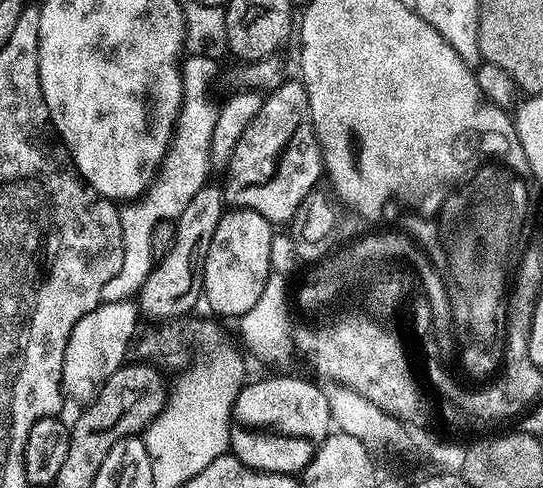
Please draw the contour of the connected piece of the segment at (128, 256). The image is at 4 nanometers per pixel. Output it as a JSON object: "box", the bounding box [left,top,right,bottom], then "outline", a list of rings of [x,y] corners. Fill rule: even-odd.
{"box":[102,55,217,304],"outline":[[[185,55],[180,66],[180,82],[184,87],[184,102],[180,106],[180,114],[176,128],[172,132],[172,140],[164,155],[160,168],[152,184],[145,190],[142,198],[125,203],[120,208],[122,222],[122,266],[106,286],[102,286],[102,301],[109,304],[119,300],[132,300],[146,282],[152,265],[150,250],[150,230],[158,226],[165,215],[167,204],[176,204],[184,208],[190,198],[198,194],[209,183],[210,144],[213,137],[217,105],[208,104],[208,87],[216,76],[217,61],[210,57]]]}

